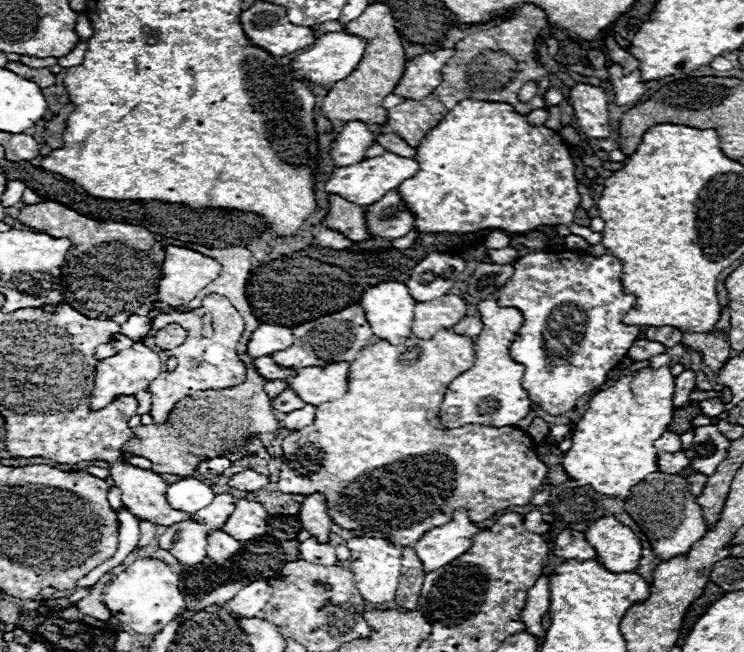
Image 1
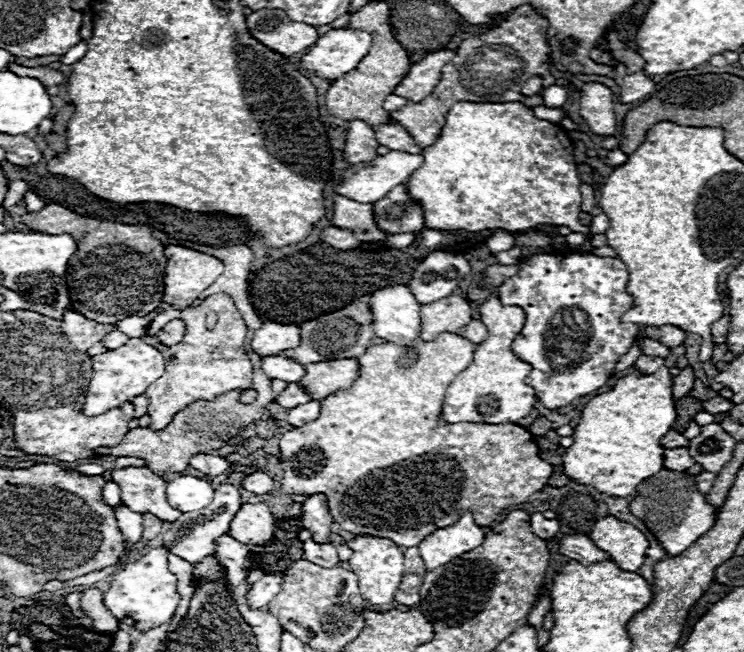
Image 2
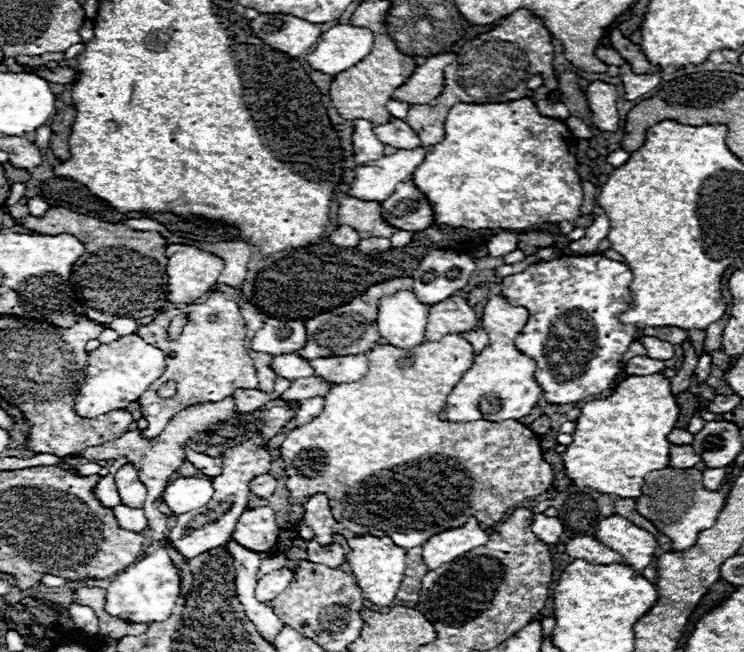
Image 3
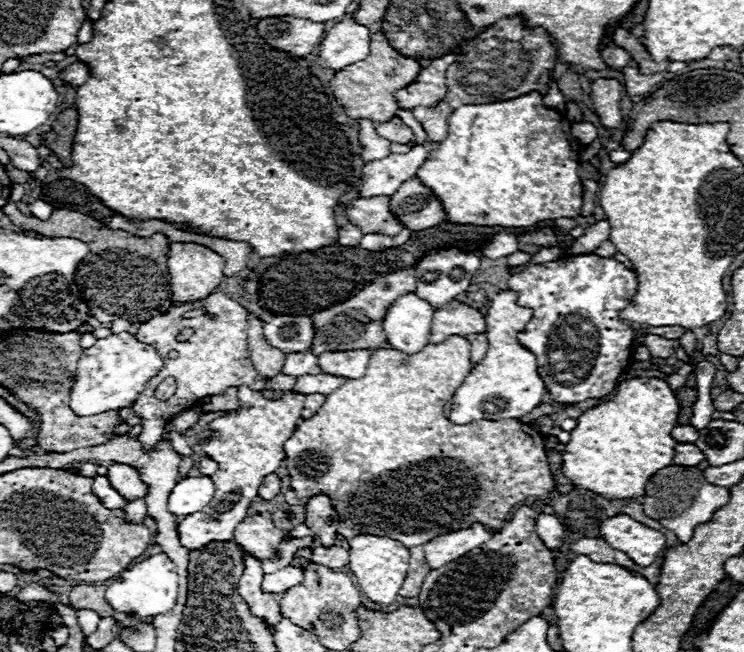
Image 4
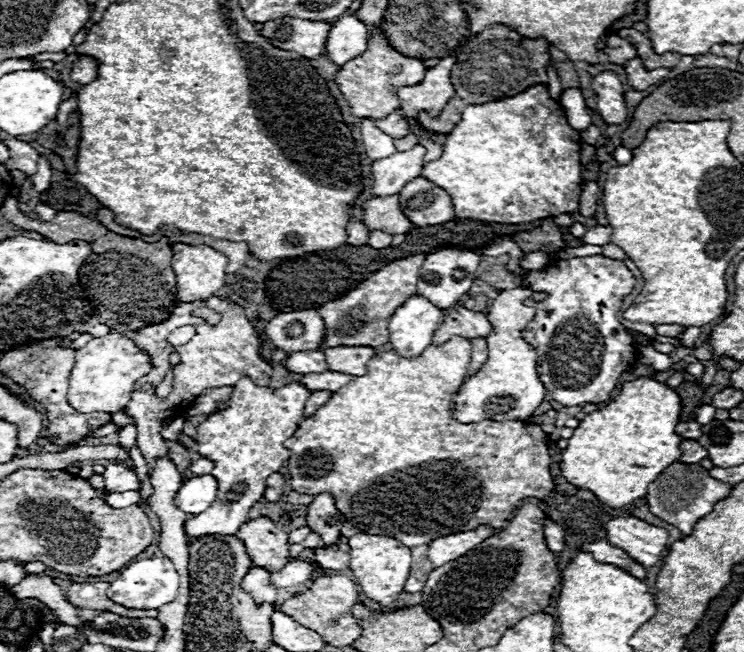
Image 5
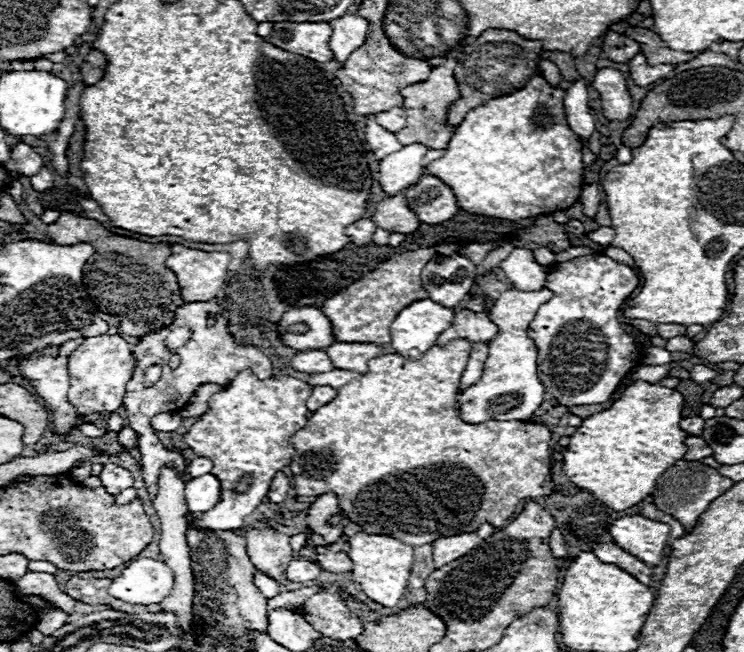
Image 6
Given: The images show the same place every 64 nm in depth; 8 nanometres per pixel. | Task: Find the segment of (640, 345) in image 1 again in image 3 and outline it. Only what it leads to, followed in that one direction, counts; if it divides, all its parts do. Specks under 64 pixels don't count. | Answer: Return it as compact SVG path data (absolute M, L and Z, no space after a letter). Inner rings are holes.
M644 336L640 338L640 342L644 344L646 348L646 356L648 358L656 358L656 360L668 360L674 356L674 346L672 344L666 344L658 338L652 338L652 336Z

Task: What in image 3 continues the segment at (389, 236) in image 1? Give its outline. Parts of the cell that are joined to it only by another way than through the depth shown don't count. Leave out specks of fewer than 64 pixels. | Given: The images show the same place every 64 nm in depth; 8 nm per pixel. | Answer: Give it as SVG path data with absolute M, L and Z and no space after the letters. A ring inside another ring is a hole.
M410 180L396 186L396 192L392 192L392 196L380 206L382 218L396 230L418 232L432 226L432 208Z

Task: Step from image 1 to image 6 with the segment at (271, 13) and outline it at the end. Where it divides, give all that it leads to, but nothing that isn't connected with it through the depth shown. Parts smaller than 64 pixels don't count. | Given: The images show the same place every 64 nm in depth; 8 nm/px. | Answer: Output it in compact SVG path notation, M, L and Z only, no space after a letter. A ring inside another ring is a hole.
M276 22L272 24L270 42L282 50L306 56L316 62L332 60L328 40L332 28L328 22Z

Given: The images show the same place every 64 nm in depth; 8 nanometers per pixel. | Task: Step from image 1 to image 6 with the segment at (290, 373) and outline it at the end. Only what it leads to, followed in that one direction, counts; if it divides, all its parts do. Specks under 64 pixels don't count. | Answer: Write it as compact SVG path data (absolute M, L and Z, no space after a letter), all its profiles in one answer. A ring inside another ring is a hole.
M304 350L298 352L292 358L292 368L296 372L306 372L306 374L320 374L320 372L330 372L334 370L328 354L324 350Z

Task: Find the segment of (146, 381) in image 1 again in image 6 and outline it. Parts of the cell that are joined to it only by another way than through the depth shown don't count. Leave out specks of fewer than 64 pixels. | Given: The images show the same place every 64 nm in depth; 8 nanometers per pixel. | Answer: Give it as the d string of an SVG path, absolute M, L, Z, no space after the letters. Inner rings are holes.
M104 334L86 338L72 354L68 362L70 374L70 404L78 406L78 414L92 412L116 412L124 404L126 384L134 374L136 356L130 344L120 334Z

